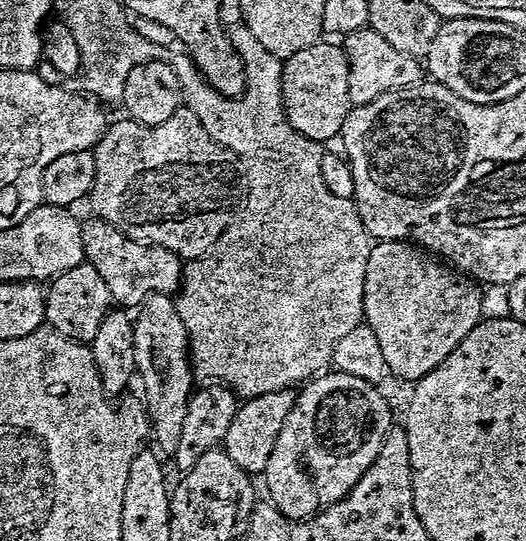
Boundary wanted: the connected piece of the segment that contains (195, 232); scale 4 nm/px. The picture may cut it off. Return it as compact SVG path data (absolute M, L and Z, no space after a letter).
M185 106L178 108L176 114L172 114L172 118L168 118L168 122L160 122L160 126L144 126L129 118L121 119L115 124L114 121L107 123L106 131L102 133L102 137L92 149L96 162L96 178L92 182L88 204L94 207L93 215L99 220L108 222L116 230L120 230L130 240L140 240L144 244L158 244L161 248L172 250L183 261L189 262L196 259L197 256L205 256L210 251L210 247L225 234L227 226L235 223L236 217L243 207L244 169L238 157L224 146L220 146L220 142L216 142L216 138L212 138L212 134L208 134L208 130L204 130L200 118L196 118L196 114L192 114L192 110Z

